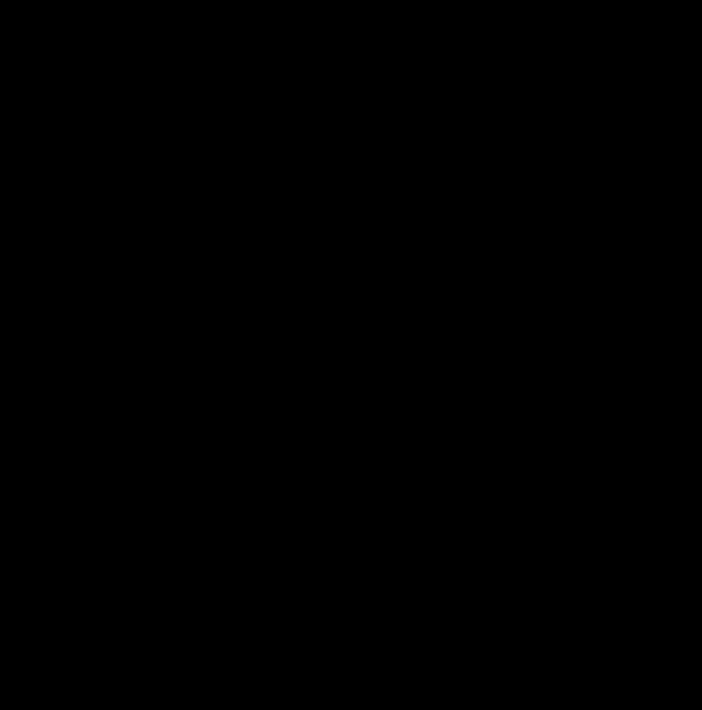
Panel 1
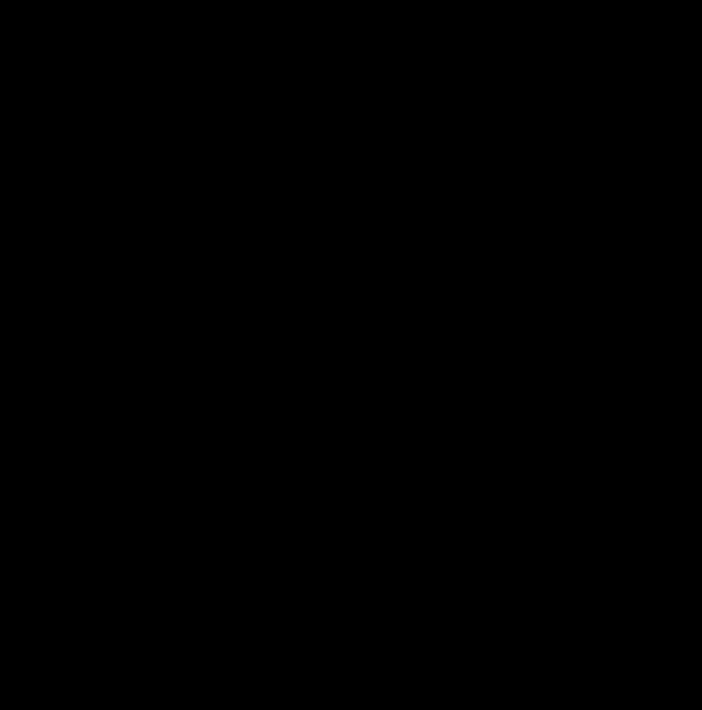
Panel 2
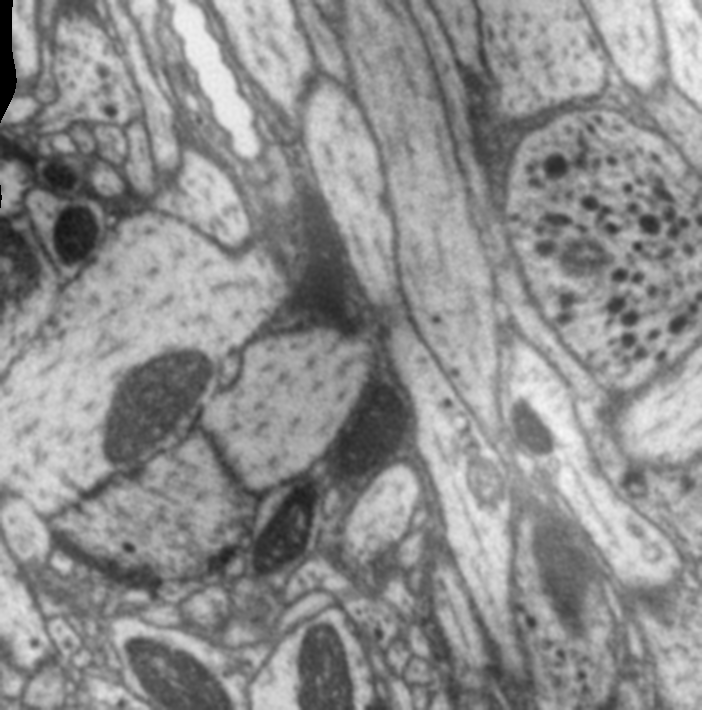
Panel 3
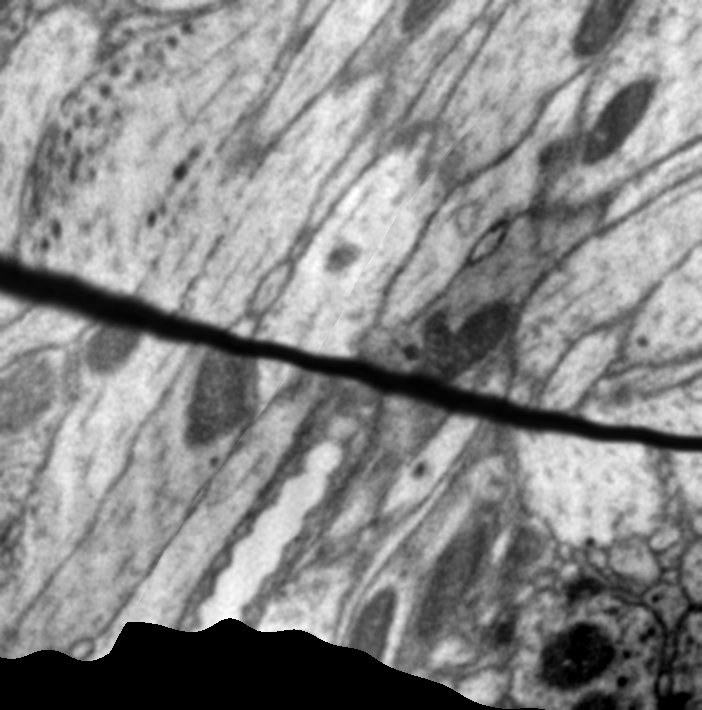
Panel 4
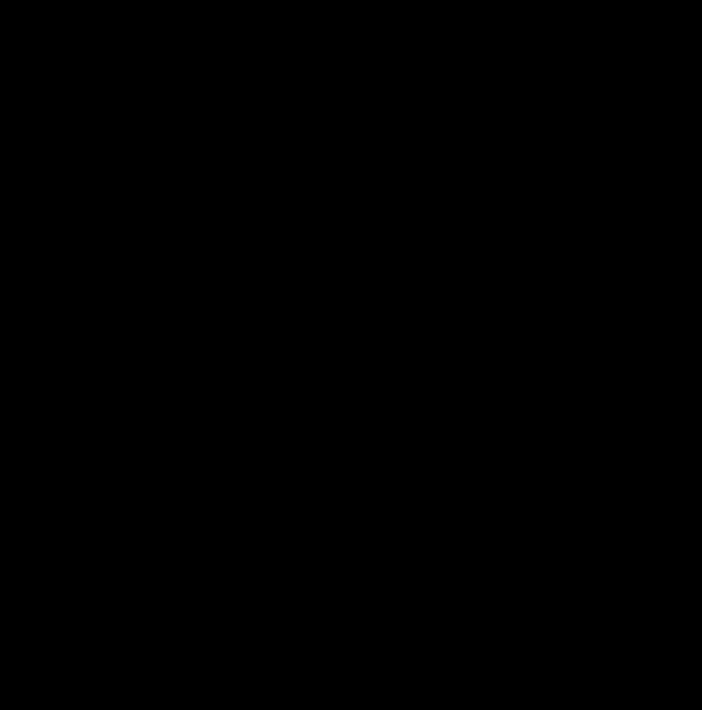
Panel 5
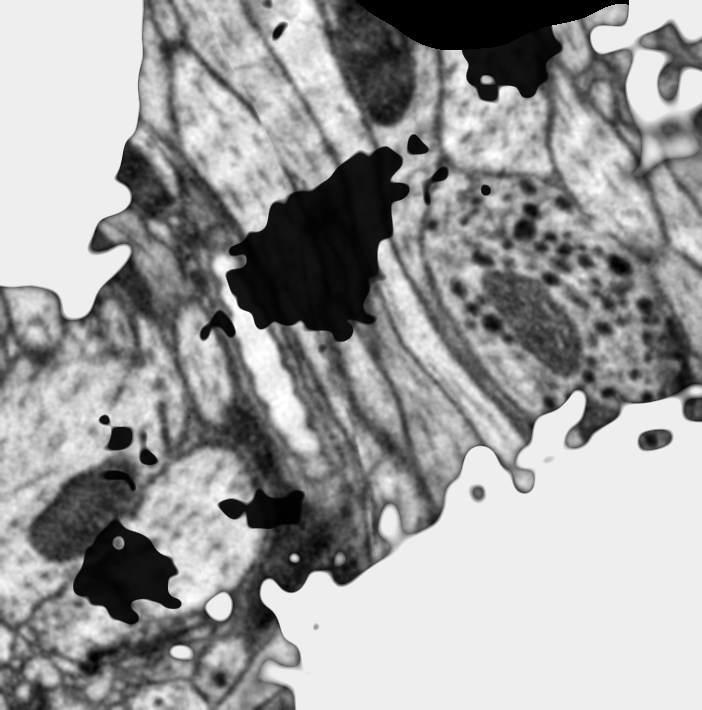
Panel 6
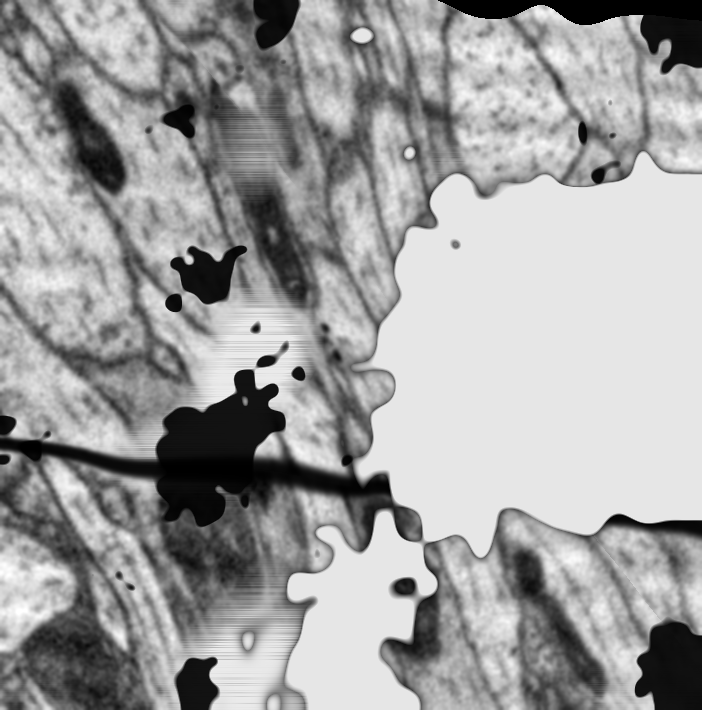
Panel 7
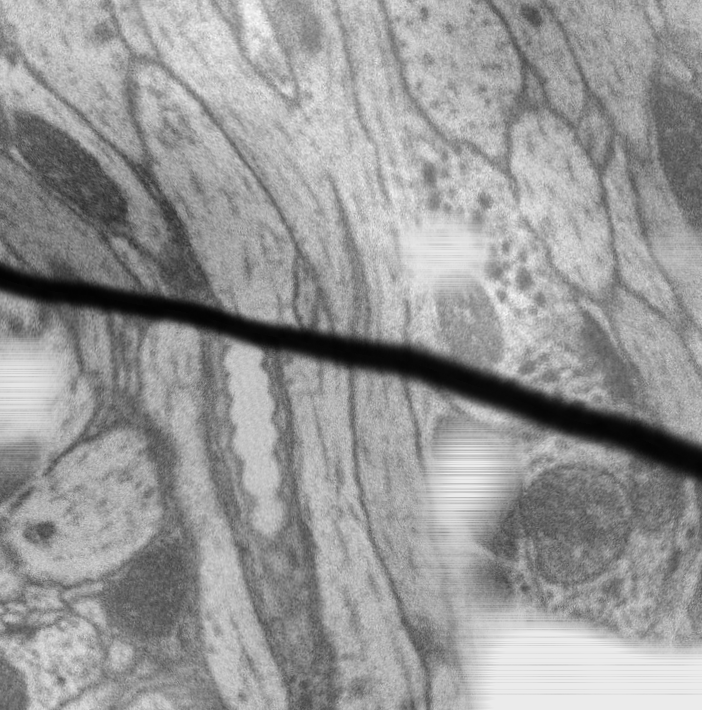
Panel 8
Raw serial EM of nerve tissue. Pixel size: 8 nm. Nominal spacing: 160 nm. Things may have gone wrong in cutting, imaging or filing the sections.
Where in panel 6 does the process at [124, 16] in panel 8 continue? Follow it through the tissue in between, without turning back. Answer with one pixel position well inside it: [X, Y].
[162, 13]

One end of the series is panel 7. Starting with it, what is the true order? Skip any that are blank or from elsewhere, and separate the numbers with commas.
7, 4, 8, 6, 3

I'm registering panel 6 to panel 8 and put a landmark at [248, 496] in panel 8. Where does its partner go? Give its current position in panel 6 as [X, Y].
[323, 540]

